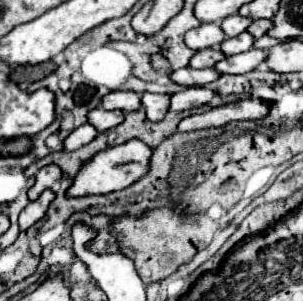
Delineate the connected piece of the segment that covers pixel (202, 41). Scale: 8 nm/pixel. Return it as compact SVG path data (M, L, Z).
M201 23L199 27L185 33L185 45L193 51L219 47L223 41L225 41L225 33L217 23Z

